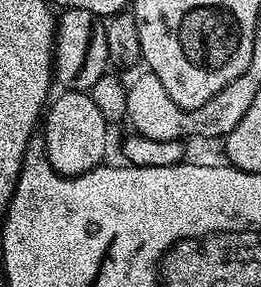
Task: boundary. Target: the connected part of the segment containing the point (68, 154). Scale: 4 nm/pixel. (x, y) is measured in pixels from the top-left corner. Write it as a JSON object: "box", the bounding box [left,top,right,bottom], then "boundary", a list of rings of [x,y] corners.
{"box":[44,91,108,175],"boundary":[[[62,91],[59,96],[58,100],[55,98],[49,104],[44,115],[46,156],[54,171],[59,171],[62,175],[83,175],[85,171],[92,171],[103,162],[108,124],[104,113],[96,109],[96,101],[92,101],[87,92]]]}

